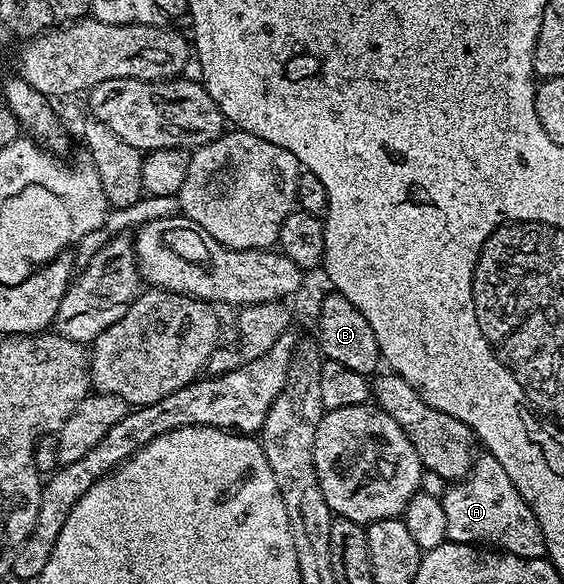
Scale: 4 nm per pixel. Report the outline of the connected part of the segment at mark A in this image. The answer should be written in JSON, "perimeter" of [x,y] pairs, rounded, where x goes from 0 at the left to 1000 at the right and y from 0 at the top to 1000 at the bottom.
{"perimeter":[[[851,777],[837,791],[833,810],[794,834],[800,836],[784,842],[782,853],[789,872],[789,906],[798,928],[855,933],[926,957],[961,957],[968,952],[959,899],[952,899],[945,872],[938,872],[931,851],[917,844],[917,830],[902,824],[902,810],[888,803],[888,789],[881,789],[881,783]]]}

